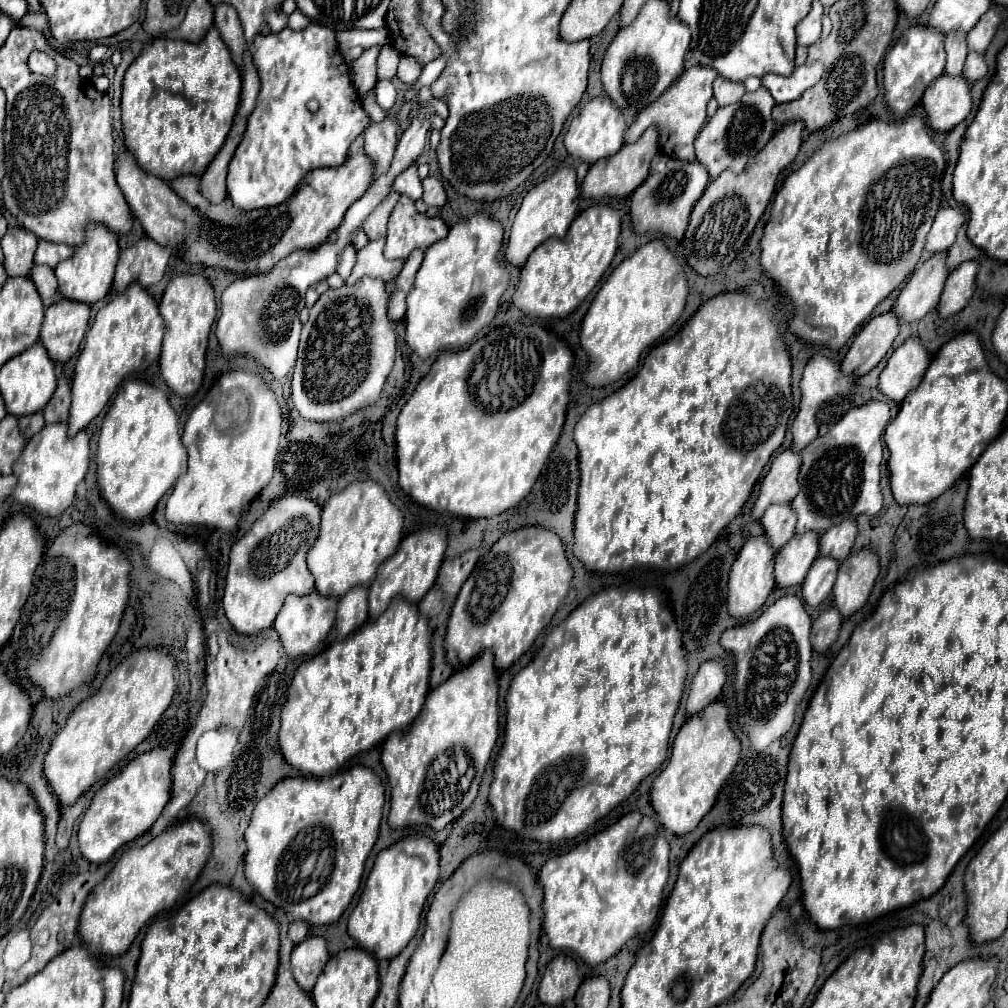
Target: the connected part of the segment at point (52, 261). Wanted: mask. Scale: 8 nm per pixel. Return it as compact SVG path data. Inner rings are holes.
M39 241L37 251L35 251L35 263L37 265L49 265L55 267L59 261L71 257L71 247L69 245L59 245L59 243L49 243L49 241Z

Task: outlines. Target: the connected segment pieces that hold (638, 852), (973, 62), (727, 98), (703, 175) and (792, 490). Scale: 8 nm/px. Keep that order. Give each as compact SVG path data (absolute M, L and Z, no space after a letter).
M637 811L627 813L615 825L601 831L589 843L579 845L565 855L551 857L539 873L539 883L545 893L543 931L549 937L551 947L571 949L587 965L599 965L607 961L631 937L645 933L647 929L653 927L661 907L667 877L669 877L669 843L663 837L663 833L659 833L657 825Z
M971 51L971 53L967 55L965 67L963 67L963 75L965 75L969 81L977 81L977 79L983 79L985 73L987 73L987 65L985 65L983 55Z
M717 77L713 81L713 97L717 99L719 107L739 101L739 97L743 93L745 93L743 83L735 83L735 81L729 81L729 79L723 79L723 77Z
M655 155L651 167L653 171L649 173L647 181L643 181L643 185L639 185L639 189L635 189L635 193L631 195L633 229L637 233L653 231L653 233L663 233L681 239L689 225L691 209L709 183L709 173L699 161L687 163L667 155Z
M785 449L773 459L769 473L761 481L759 497L753 507L755 519L759 519L769 505L789 503L799 493L797 481L799 471L801 471L801 455L793 449Z

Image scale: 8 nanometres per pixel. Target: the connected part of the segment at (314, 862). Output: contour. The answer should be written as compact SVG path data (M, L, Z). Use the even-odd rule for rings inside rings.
M353 765L341 773L335 773L327 779L313 779L313 777L291 777L291 779L283 779L279 781L253 809L251 815L251 823L245 831L245 843L247 843L247 853L245 853L245 879L249 881L249 885L267 901L271 901L275 907L287 911L293 919L305 919L309 925L327 925L333 923L341 917L341 913L347 909L347 905L351 903L353 895L359 889L361 883L361 875L363 875L363 867L365 867L365 859L371 853L377 835L379 835L379 823L381 823L381 815L383 815L383 805L385 805L385 789L379 781L379 777L365 765Z

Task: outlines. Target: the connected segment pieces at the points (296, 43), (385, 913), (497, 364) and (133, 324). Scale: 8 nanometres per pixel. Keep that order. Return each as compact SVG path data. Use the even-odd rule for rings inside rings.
M311 23L303 31L291 31L287 27L281 33L259 35L255 37L253 57L261 77L261 93L257 97L255 113L251 113L243 139L227 167L227 197L241 211L275 207L291 197L297 183L309 171L343 165L349 145L369 125L367 113L361 109L361 103L357 103L359 95L351 85L349 67L339 55L335 33L331 29ZM309 101L317 101L319 109L309 111Z
M427 835L405 837L403 841L383 849L377 855L375 865L373 865L373 869L371 869L367 881L365 881L365 887L363 887L363 893L359 897L357 907L349 915L349 921L347 921L349 935L355 941L361 941L357 945L361 949L367 949L369 953L373 953L377 959L391 959L391 957L395 957L415 937L415 933L419 929L419 917L421 917L425 899L433 891L433 887L437 883L437 877L439 877L439 847Z
M539 325L495 329L459 353L441 353L397 419L399 487L419 505L459 517L495 517L521 503L555 447L571 403L573 353Z
M137 283L129 285L123 293L117 293L105 307L99 309L91 329L87 331L83 351L75 365L73 377L73 403L69 415L69 435L85 429L109 403L123 377L145 363L159 359L163 339L163 321L157 311L157 301Z

